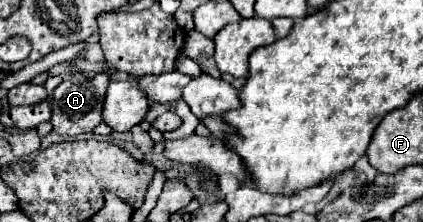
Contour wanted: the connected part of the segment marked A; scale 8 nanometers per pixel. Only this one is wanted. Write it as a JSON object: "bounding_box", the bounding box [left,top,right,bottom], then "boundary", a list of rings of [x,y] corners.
{"bounding_box":[51,74,109,138],"boundary":[[[71,74],[63,80],[51,98],[51,124],[53,132],[67,138],[77,138],[81,134],[93,132],[101,122],[101,108],[105,106],[105,90],[109,88],[109,78],[105,74],[95,74],[93,78],[81,78],[81,74]]]}

